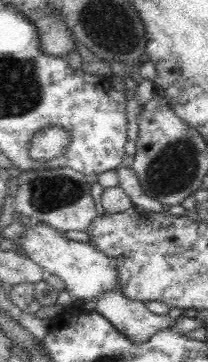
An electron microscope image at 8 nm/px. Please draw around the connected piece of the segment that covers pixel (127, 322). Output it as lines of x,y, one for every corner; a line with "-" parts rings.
108,290
101,293
96,299
96,312
104,316
108,322
118,328
120,333
128,336
134,343
142,343
149,337
157,333
159,329
164,329
172,325
174,317
172,315
157,315
148,310
145,302
128,299
120,290

